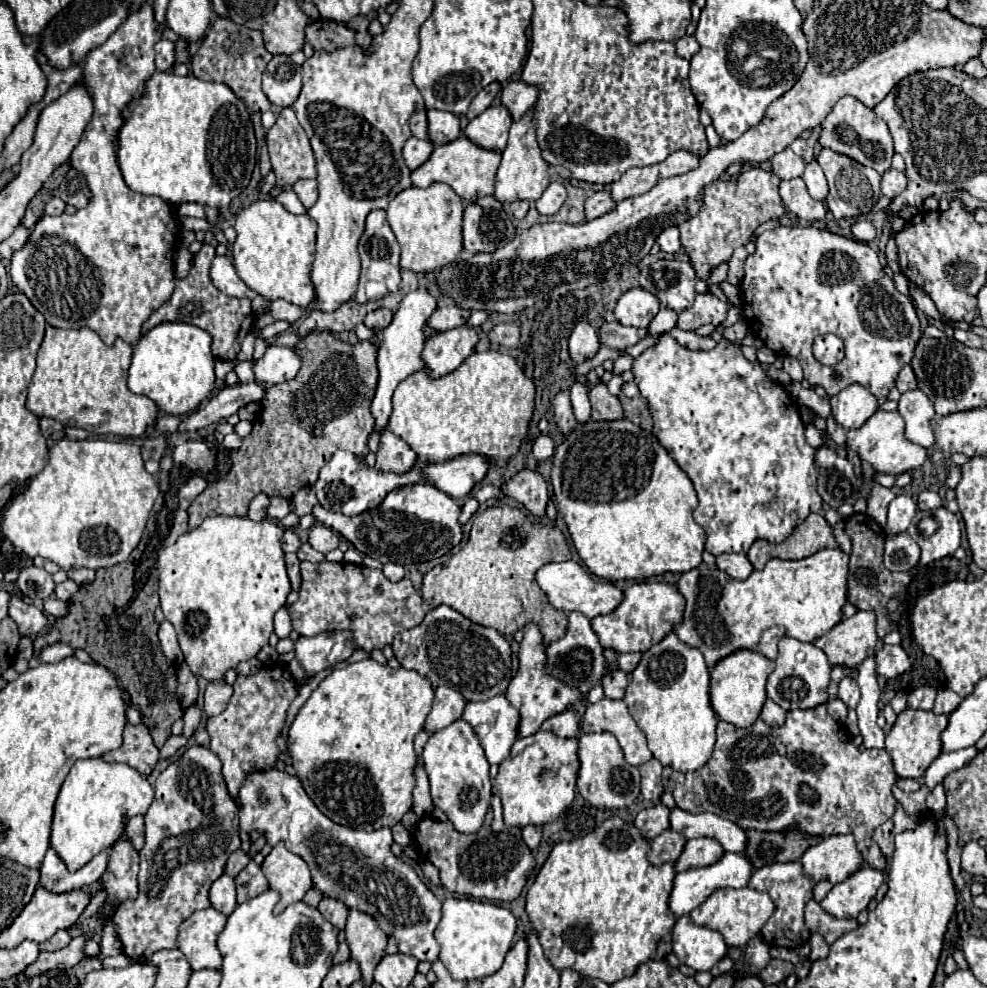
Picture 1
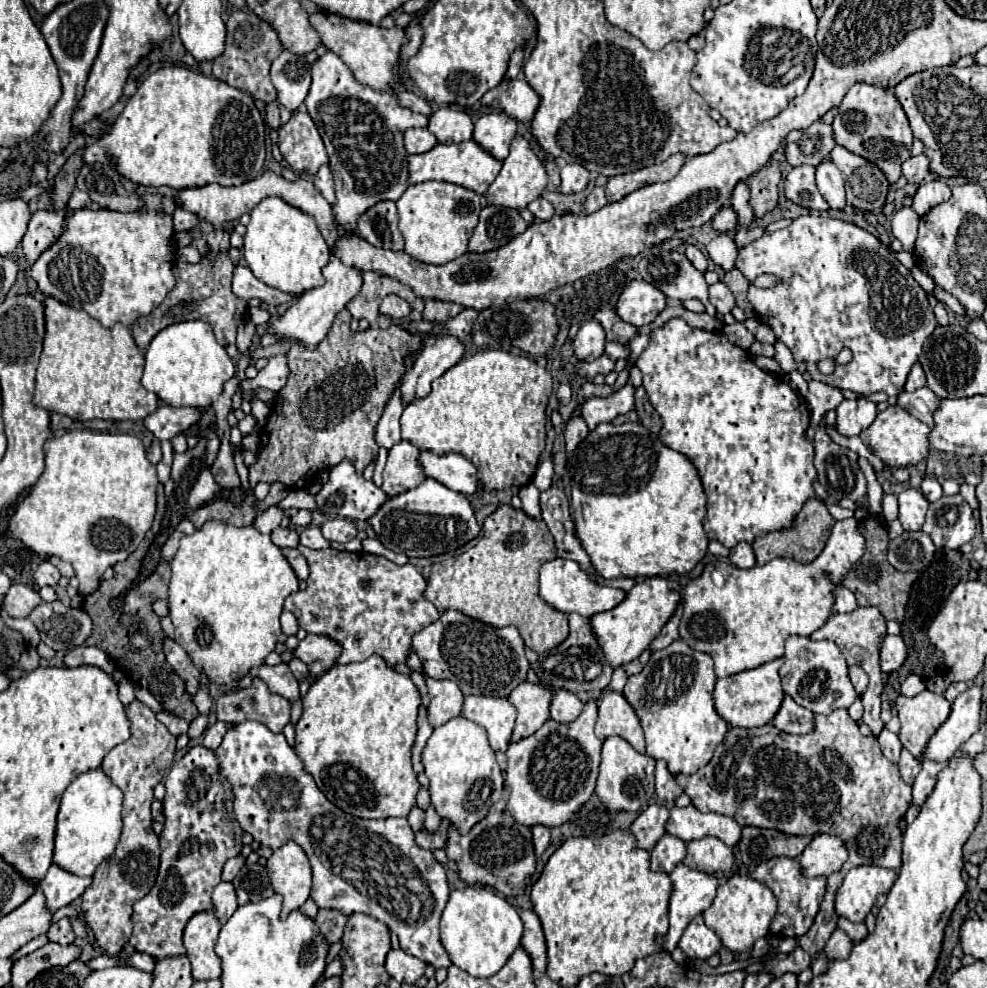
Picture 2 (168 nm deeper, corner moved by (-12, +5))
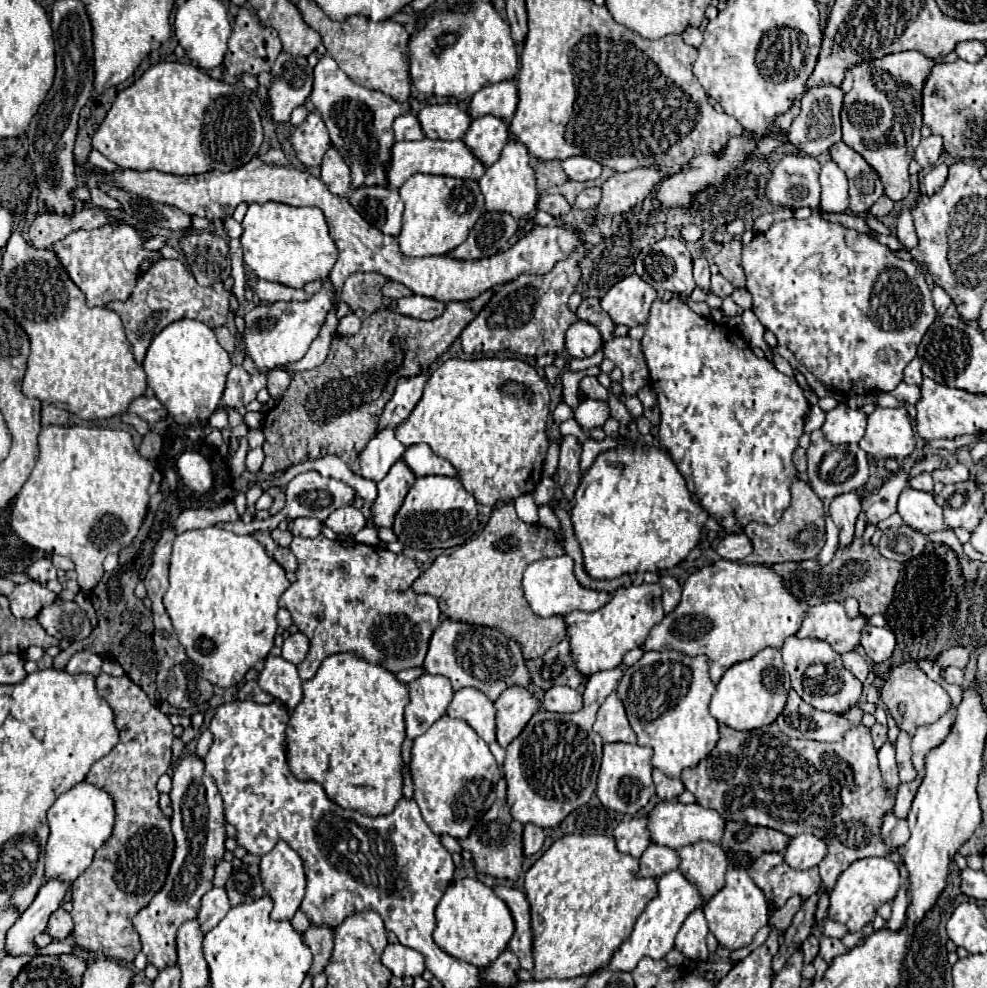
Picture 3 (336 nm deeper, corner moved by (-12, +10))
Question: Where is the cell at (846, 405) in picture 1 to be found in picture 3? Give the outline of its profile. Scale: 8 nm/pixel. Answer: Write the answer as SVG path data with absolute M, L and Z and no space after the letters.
M846 404L826 412L826 422L822 426L824 438L834 444L858 444L864 438L866 416L860 410L852 410Z

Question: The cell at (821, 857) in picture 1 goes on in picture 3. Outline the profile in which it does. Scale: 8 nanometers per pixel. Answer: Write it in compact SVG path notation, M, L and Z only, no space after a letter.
M814 834L794 836L784 850L784 860L794 870L808 870L812 866L818 866L824 856L826 844Z

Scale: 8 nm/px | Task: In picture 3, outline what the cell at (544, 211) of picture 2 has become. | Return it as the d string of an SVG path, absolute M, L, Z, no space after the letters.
M560 194L542 196L542 200L538 202L538 208L544 210L544 212L548 212L548 214L552 214L554 218L566 216L566 214L572 210L572 206L570 206L570 204L566 202L566 198L562 198Z

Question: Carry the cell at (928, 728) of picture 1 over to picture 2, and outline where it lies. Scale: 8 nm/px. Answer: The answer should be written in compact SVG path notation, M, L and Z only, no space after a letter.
M924 689L912 699L898 697L896 709L902 725L898 737L904 749L922 761L922 751L926 751L930 735L934 735L934 731L938 731L938 727L950 715L950 703L944 699L944 695Z

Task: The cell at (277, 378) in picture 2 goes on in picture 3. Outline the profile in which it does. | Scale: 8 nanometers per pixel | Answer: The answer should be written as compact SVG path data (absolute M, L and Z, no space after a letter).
M234 366L226 378L226 388L220 398L220 408L240 408L252 402L260 388L266 386L266 372L248 374L242 366Z

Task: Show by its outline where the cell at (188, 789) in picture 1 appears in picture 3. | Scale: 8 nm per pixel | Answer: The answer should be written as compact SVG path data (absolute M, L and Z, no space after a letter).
M196 756L180 758L172 774L172 834L176 840L174 860L168 870L164 888L150 900L148 908L136 914L134 928L142 940L142 952L158 970L176 964L176 930L196 918L200 898L212 888L214 868L222 860L226 848L224 834L224 802L212 778L204 778L204 762Z

